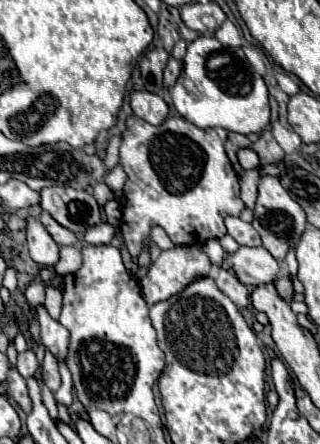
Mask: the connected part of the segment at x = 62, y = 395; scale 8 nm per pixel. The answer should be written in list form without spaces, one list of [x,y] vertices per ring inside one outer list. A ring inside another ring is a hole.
[[[59,359],[59,373],[61,373],[63,383],[61,383],[59,391],[55,393],[55,399],[69,407],[69,405],[71,405],[71,401],[73,401],[73,383],[71,383],[71,373],[69,373],[67,365],[65,365],[61,359]]]

